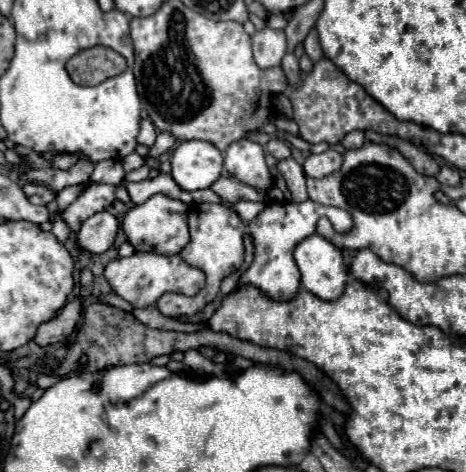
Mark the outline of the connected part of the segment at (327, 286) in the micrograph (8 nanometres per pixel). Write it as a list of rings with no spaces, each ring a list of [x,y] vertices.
[[[311,234],[295,248],[301,284],[323,300],[337,300],[347,286],[349,268],[343,252],[327,238]]]

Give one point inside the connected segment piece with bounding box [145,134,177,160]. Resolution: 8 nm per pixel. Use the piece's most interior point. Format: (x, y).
(164, 143)

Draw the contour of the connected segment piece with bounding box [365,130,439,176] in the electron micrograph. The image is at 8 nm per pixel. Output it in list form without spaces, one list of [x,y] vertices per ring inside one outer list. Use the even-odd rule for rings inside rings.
[[[365,130],[365,138],[369,142],[377,142],[377,144],[389,144],[397,150],[401,150],[401,154],[405,154],[405,158],[409,158],[409,162],[413,164],[413,168],[419,172],[419,174],[425,174],[425,176],[435,176],[437,170],[439,170],[439,164],[433,160],[431,154],[427,154],[425,150],[417,148],[413,142],[407,142],[407,140],[401,140],[397,136],[383,136],[383,134],[377,134],[373,130]]]

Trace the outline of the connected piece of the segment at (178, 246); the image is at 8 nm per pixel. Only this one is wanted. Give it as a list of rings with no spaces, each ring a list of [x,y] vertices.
[[[155,194],[141,206],[133,206],[123,218],[123,230],[135,250],[157,252],[157,254],[179,254],[189,242],[187,228],[187,210],[189,206],[181,200],[169,198],[165,194]]]

